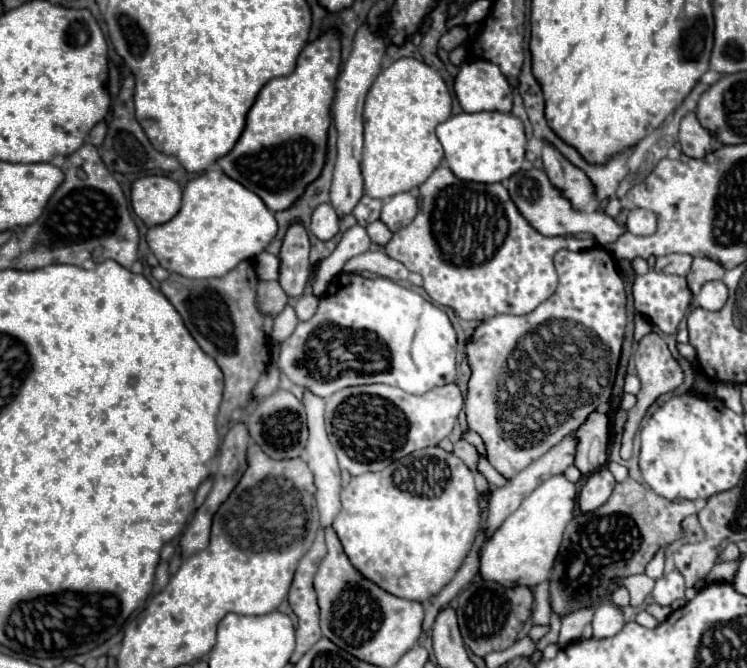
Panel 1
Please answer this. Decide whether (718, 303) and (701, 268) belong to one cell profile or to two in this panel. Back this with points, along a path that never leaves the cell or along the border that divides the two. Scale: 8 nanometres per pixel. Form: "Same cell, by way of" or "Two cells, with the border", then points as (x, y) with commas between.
Two cells, with the border (694, 297), (698, 296), (698, 293), (701, 291), (701, 288), (704, 286), (704, 283), (713, 280), (723, 280)

